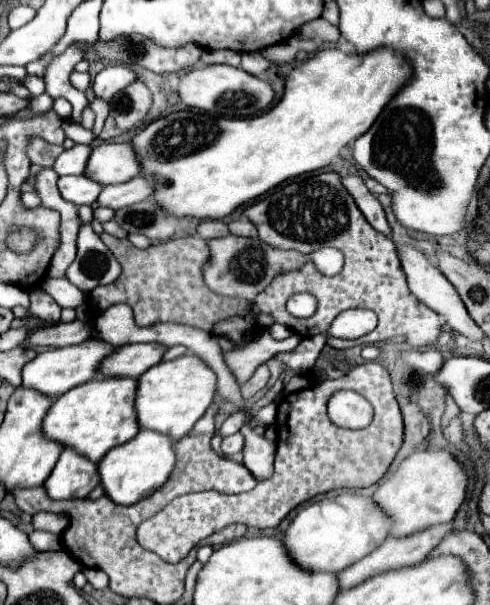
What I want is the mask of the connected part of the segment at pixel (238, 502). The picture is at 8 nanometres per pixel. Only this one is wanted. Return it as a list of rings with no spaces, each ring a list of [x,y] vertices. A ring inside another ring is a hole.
[[[334,380],[286,394],[282,402],[278,402],[274,430],[276,462],[274,476],[270,480],[258,482],[254,490],[236,496],[194,492],[174,498],[164,510],[140,524],[140,546],[156,552],[166,562],[180,562],[196,544],[232,522],[242,522],[256,528],[276,528],[290,510],[316,494],[324,494],[334,488],[372,486],[388,472],[388,466],[400,450],[404,424],[390,380]],[[336,390],[354,390],[372,404],[374,420],[370,426],[364,430],[348,430],[330,422],[326,402]]]

